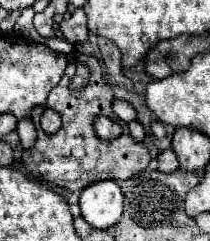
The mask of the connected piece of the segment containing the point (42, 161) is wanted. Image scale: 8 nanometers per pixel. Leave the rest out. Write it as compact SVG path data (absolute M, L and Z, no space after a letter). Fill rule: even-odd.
M73 53L71 59L73 61L67 63L65 75L51 89L51 93L47 97L47 103L45 103L45 107L51 107L51 109L61 113L63 125L61 125L61 129L57 133L47 135L39 127L39 117L43 113L43 105L37 105L31 111L31 119L35 123L35 127L37 127L37 139L35 139L35 145L31 149L23 149L23 157L21 159L23 159L25 169L31 175L35 175L35 177L39 177L43 181L55 183L59 187L65 187L69 191L81 191L81 189L85 189L87 185L91 185L95 181L103 181L103 179L129 179L135 173L141 173L149 165L149 161L151 161L149 149L143 143L137 143L129 135L127 123L119 121L121 127L123 127L123 133L117 139L113 139L113 141L101 141L95 135L95 131L93 131L93 123L91 121L93 121L95 115L113 117L113 111L111 111L113 89L111 89L109 81L105 81L101 63L97 61L97 57L85 55L85 53ZM79 61L91 63L91 81L89 81L89 85L81 93L71 93L67 85L71 81L71 77L75 73L75 65Z

